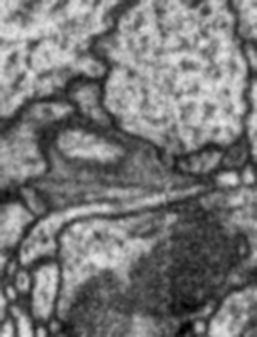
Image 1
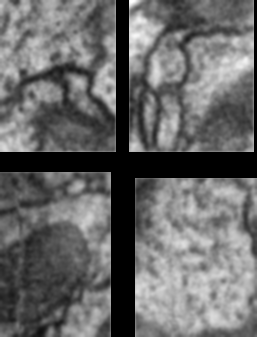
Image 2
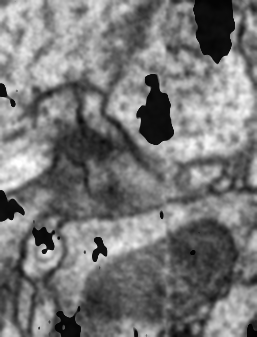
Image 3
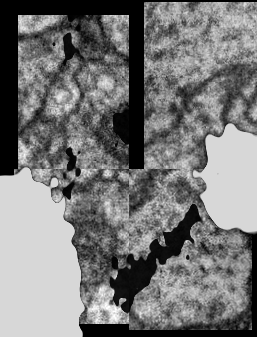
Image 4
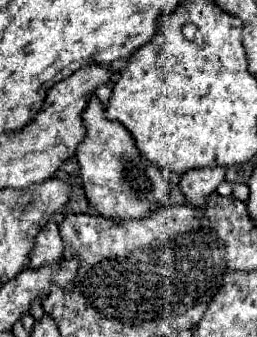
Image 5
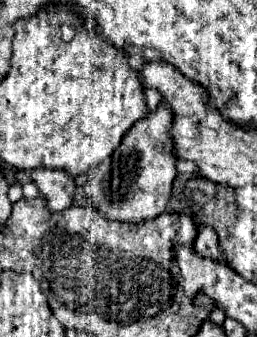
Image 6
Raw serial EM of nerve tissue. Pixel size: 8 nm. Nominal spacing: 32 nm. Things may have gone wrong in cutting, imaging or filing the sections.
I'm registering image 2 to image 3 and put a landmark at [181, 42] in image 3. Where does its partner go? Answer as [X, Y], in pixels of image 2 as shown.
[187, 220]

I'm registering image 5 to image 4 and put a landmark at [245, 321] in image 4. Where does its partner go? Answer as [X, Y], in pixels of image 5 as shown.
[251, 160]

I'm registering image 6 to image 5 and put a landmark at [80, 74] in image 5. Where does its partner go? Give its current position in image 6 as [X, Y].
[176, 74]

